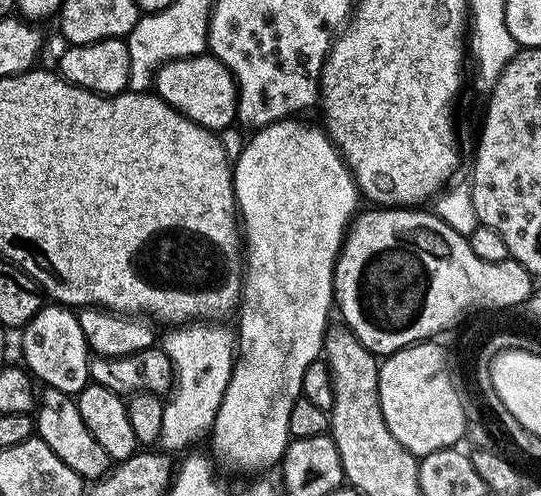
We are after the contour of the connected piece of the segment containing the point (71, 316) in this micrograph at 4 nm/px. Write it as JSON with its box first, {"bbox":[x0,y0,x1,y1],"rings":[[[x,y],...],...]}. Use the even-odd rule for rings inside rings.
{"bbox":[20,302,91,397],"rings":[[[49,302],[42,306],[35,318],[20,329],[21,356],[24,367],[42,385],[63,391],[69,397],[76,397],[90,384],[89,361],[91,353],[89,343],[83,338],[83,326],[79,326],[77,312],[72,307]]]}

